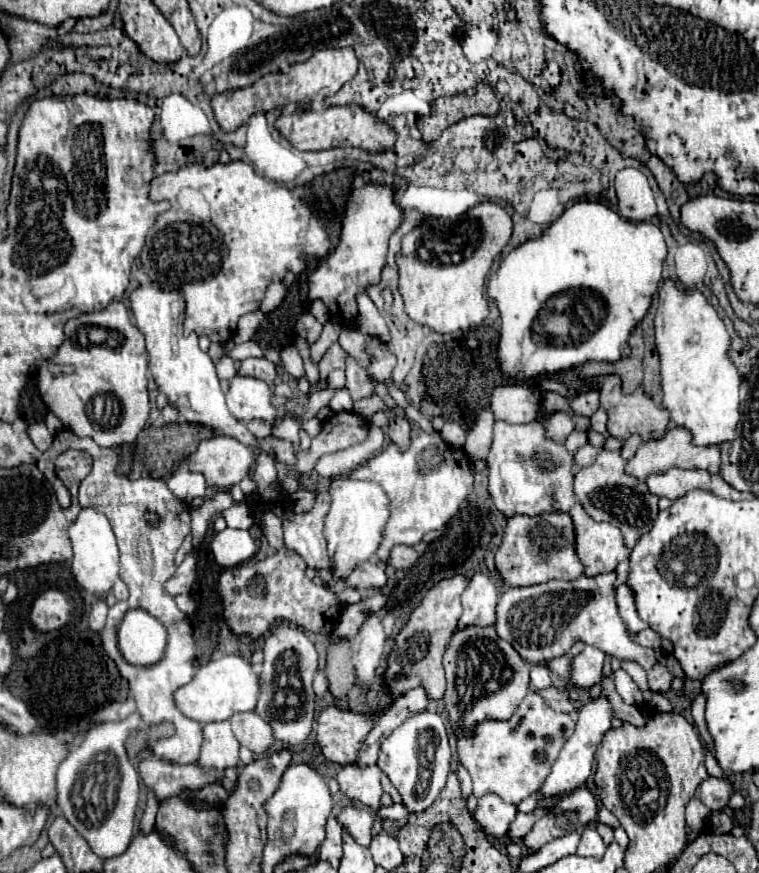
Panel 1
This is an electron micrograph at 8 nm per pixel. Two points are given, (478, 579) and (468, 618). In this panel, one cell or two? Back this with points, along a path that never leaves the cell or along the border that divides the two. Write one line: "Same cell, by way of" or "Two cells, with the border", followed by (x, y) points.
Same cell, by way of (476, 610)

